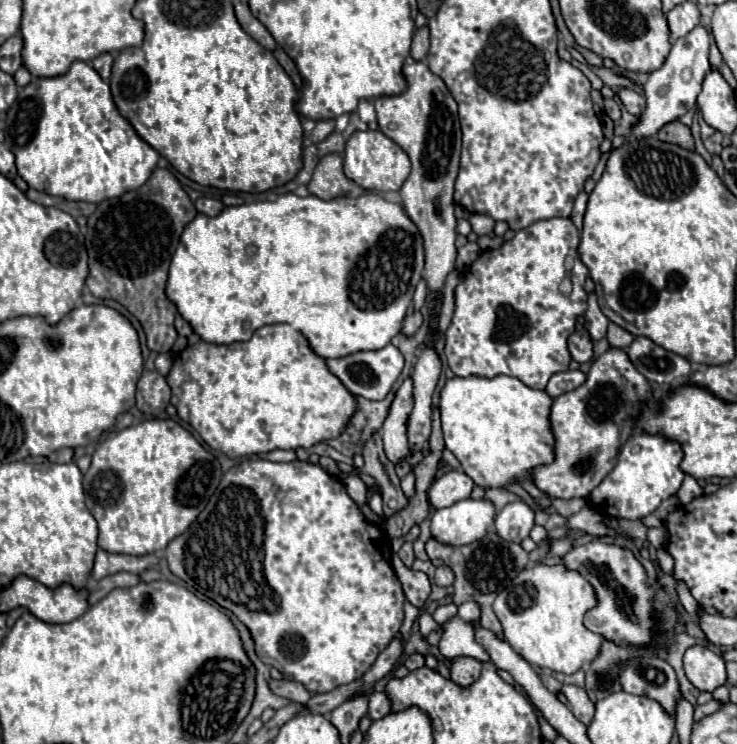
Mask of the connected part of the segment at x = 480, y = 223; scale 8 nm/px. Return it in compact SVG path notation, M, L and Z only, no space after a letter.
M472 214L470 216L470 224L472 224L472 230L478 234L478 236L484 236L484 234L490 234L494 230L494 220L486 214Z

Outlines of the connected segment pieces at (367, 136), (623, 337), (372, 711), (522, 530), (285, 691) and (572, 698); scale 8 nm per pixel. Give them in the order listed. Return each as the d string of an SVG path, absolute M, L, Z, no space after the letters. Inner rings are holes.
M380 130L354 132L346 142L344 174L364 190L376 190L376 192L400 190L400 186L410 174L410 160L408 154Z
M616 324L608 326L608 336L606 338L608 338L612 348L622 348L622 350L628 348L632 344L632 340L634 340L634 336L630 332L626 332L624 328L620 328Z
M372 692L370 694L370 704L368 704L368 718L370 720L380 720L390 714L390 700L386 698L384 692Z
M526 502L506 504L504 510L498 512L494 526L498 536L506 542L522 542L534 526L534 512Z
M270 680L270 688L274 694L288 698L290 702L298 702L298 704L306 704L308 698L312 698L314 694L306 690L304 684L300 682L290 682L290 680Z
M562 686L562 694L568 700L568 706L572 710L572 714L582 722L582 724L590 724L592 716L594 716L594 702L588 698L584 688L578 686Z

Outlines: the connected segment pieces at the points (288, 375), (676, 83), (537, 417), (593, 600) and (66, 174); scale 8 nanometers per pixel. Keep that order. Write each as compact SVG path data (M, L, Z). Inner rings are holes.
M288 324L262 326L248 342L210 344L200 340L176 356L166 380L172 388L172 404L178 416L188 422L210 448L224 452L228 458L264 454L276 448L310 448L338 438L358 410L356 396L328 370L326 360L310 348L304 334L292 330Z
M704 26L694 28L690 34L686 34L684 38L674 42L664 66L660 70L654 70L644 84L646 108L642 110L642 114L636 118L636 122L632 126L632 134L636 134L636 138L654 136L664 124L678 120L682 114L686 114L688 110L694 108L702 80L710 72L708 46L710 46L710 36L704 30Z
M496 376L496 378L452 378L446 380L440 392L440 416L446 448L458 458L462 470L474 480L476 486L488 490L502 490L508 484L516 484L520 480L530 480L530 474L538 466L546 466L554 462L554 432L550 422L550 406L552 398L542 392L526 386L518 378L512 376Z
M536 564L532 568L524 568L514 580L512 586L506 592L500 592L494 600L494 612L504 628L506 642L530 664L552 670L552 672L564 672L564 674L574 674L578 672L584 664L592 662L600 646L604 642L604 636L590 632L584 626L584 616L588 610L592 610L598 604L596 592L592 584L576 570L566 568L566 564Z
M76 60L66 74L32 78L32 82L18 92L18 98L8 110L4 136L6 146L16 156L18 174L30 188L66 200L84 200L94 204L122 196L130 188L140 188L150 178L160 158L160 154L134 132L130 122L120 116L108 82L104 82L98 72L82 60Z

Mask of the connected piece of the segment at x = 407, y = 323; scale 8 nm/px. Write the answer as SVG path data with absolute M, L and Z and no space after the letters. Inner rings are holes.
M414 312L414 314L406 316L406 318L404 318L404 326L402 326L402 334L408 336L408 338L414 336L416 330L422 326L422 322L424 322L424 318L422 318L420 312Z

